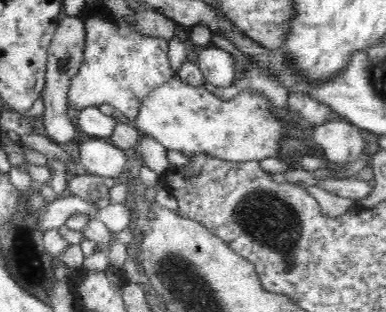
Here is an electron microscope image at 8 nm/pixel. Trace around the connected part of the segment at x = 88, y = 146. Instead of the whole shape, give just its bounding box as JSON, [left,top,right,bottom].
[79,137,126,179]

